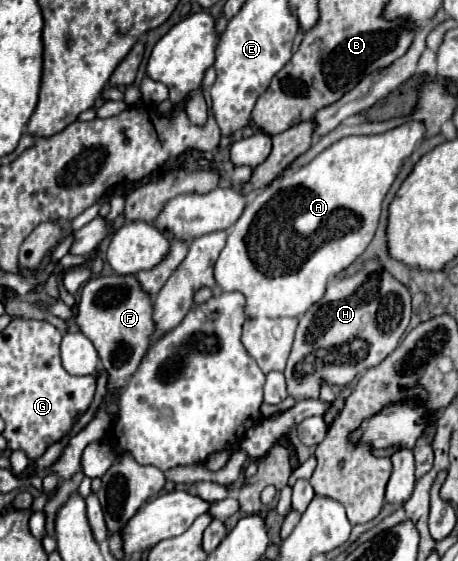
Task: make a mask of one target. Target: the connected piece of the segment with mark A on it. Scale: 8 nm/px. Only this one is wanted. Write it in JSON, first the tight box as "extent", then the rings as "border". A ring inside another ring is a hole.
{"extent":[214,121,426,317],"border":[[[408,121],[408,123],[400,125],[400,127],[394,127],[394,129],[386,131],[386,133],[378,133],[378,135],[350,135],[350,137],[342,137],[334,145],[326,147],[308,165],[304,165],[300,169],[294,169],[290,175],[286,175],[282,179],[274,179],[272,185],[264,187],[254,199],[250,199],[250,203],[246,205],[242,217],[230,227],[226,247],[220,251],[220,257],[218,257],[216,269],[214,269],[214,277],[218,281],[218,287],[222,291],[240,291],[246,297],[246,315],[248,317],[300,317],[300,315],[304,315],[316,301],[322,299],[322,295],[326,291],[328,279],[336,277],[350,263],[354,263],[354,259],[358,255],[362,255],[364,249],[368,247],[368,243],[372,241],[372,237],[374,237],[374,233],[378,229],[378,221],[380,221],[380,213],[382,213],[382,201],[384,201],[386,193],[390,191],[390,187],[392,187],[400,167],[404,165],[404,161],[414,153],[418,143],[424,139],[424,133],[426,133],[424,121]]]}

